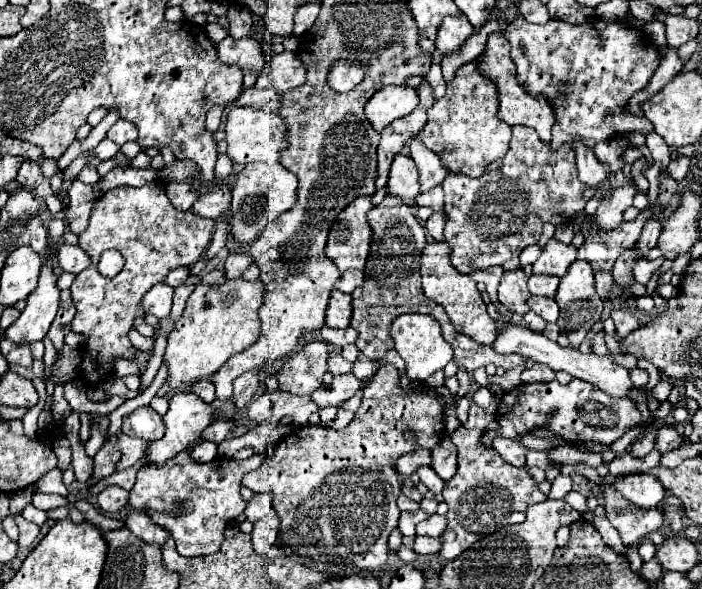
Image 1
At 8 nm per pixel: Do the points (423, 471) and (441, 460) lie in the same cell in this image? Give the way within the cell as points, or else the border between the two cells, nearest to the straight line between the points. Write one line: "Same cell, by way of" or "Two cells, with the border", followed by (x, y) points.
Two cells, with the border (431, 466), (434, 469), (434, 472), (436, 472), (436, 474), (438, 474), (438, 476), (440, 476), (440, 478), (445, 483)

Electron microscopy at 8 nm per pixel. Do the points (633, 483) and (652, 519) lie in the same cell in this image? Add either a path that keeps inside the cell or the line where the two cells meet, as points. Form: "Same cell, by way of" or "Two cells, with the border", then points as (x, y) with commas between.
Two cells, with the border (609, 482), (613, 491), (618, 492), (628, 502), (635, 504), (635, 507), (650, 509), (660, 506)

